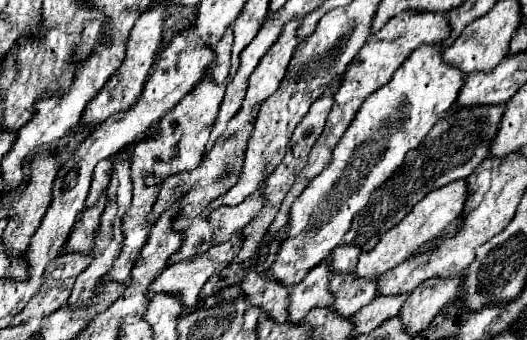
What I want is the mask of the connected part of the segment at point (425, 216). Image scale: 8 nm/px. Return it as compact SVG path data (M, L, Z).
M456 180L454 184L446 184L446 186L430 192L426 198L422 198L412 208L412 212L410 212L410 216L406 216L406 220L398 222L394 228L390 228L390 232L386 232L382 236L382 240L376 244L374 250L364 252L360 256L354 274L360 278L378 278L382 272L398 266L414 250L418 250L422 244L432 240L434 236L438 236L462 212L464 200L466 200L466 182L462 182L462 180Z

